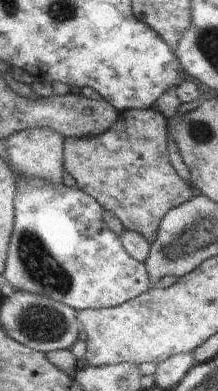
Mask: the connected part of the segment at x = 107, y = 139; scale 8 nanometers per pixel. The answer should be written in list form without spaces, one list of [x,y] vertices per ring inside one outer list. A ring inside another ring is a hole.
[[[153,107],[144,109],[138,112],[138,130],[120,112],[118,120],[102,134],[64,137],[63,163],[80,190],[97,200],[105,211],[112,212],[126,231],[140,233],[152,244],[166,213],[188,202],[196,192],[170,164],[168,120]]]

